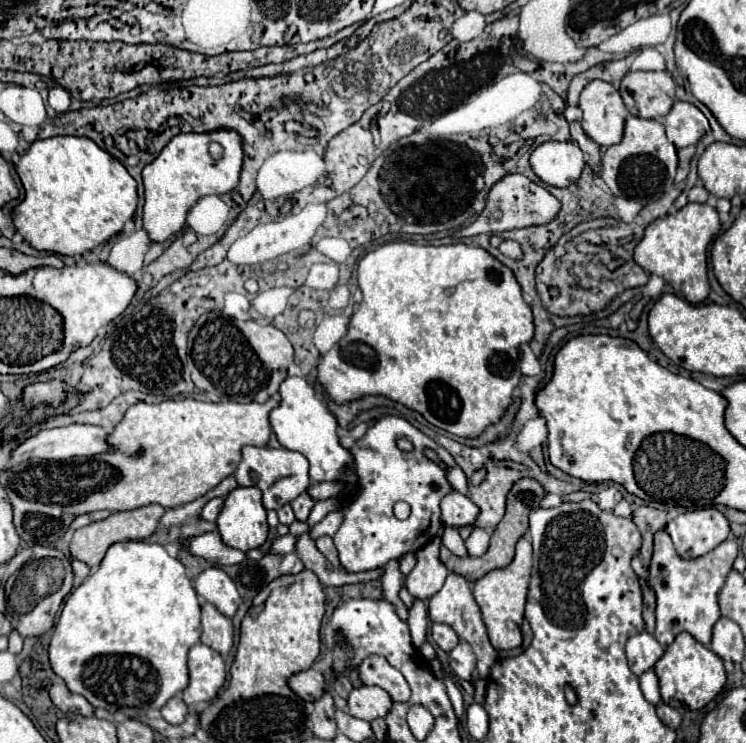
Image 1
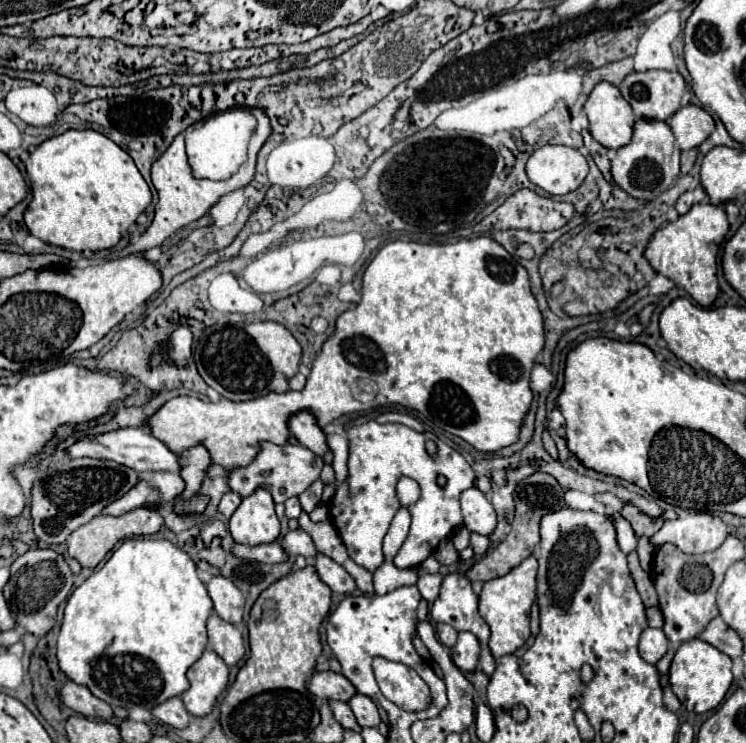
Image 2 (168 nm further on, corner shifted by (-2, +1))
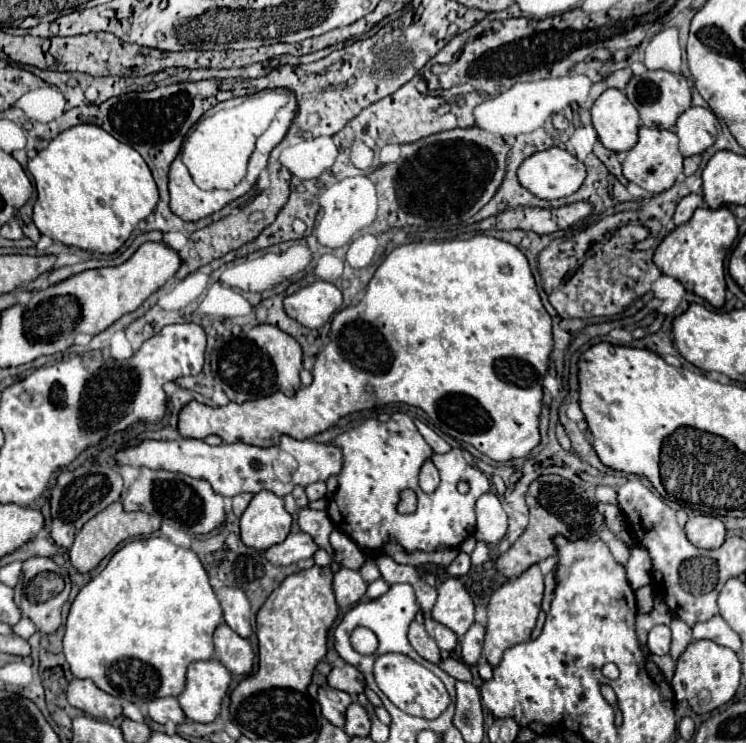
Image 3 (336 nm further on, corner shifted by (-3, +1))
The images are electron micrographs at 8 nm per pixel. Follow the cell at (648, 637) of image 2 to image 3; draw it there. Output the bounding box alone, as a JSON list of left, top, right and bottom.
[647,626,671,654]

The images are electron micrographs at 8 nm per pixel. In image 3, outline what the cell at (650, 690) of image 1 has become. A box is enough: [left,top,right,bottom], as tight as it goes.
[669,618,693,660]

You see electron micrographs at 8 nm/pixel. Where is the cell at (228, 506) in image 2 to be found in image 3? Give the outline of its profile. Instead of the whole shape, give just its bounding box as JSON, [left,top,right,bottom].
[231,494,251,516]

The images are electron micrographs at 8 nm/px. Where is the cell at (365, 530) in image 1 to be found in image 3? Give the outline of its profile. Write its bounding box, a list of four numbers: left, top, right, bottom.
[327,412,491,552]

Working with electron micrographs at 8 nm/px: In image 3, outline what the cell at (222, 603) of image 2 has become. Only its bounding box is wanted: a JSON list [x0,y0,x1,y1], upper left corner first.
[217,588,251,636]

